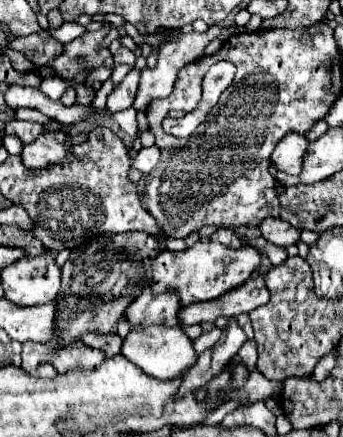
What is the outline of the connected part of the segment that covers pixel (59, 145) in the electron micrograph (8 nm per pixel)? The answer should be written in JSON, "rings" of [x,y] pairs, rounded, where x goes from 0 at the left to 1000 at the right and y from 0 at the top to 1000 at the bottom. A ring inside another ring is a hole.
{"rings":[[[122,302],[99,325],[70,330],[64,371],[87,389],[128,389],[152,375],[192,375],[222,362],[210,334],[192,330],[198,307],[187,302]]]}

